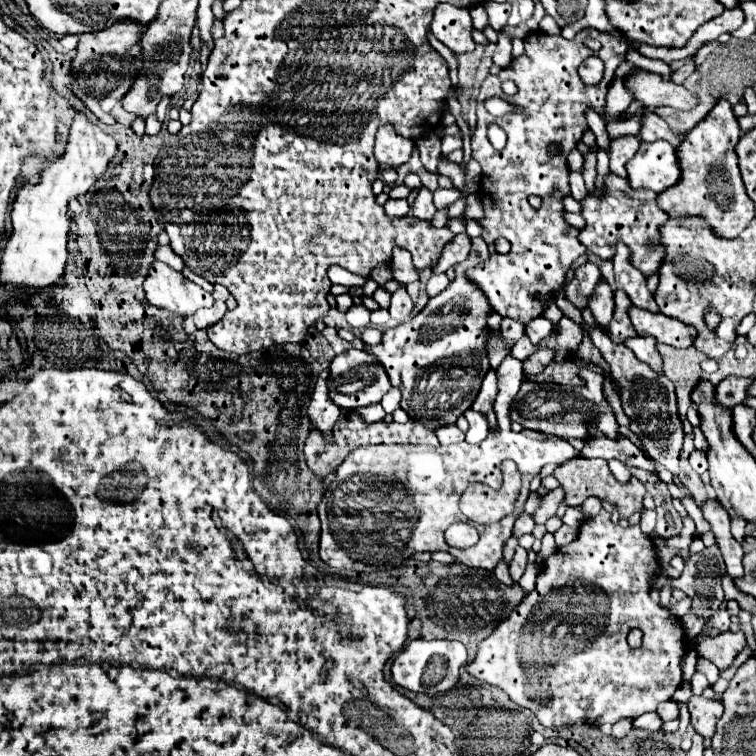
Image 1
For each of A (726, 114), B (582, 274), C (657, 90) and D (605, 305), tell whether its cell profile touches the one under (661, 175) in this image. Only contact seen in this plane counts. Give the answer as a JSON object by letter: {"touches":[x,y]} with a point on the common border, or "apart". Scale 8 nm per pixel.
{"A":{"touches":[680,173]},"B":"apart","C":"apart","D":"apart"}

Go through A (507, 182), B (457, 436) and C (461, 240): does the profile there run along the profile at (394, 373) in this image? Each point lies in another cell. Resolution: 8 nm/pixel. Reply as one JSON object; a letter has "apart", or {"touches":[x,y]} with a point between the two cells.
{"A":{"touches":[474,281]},"B":{"touches":[444,425]},"C":{"touches":[469,252]}}

